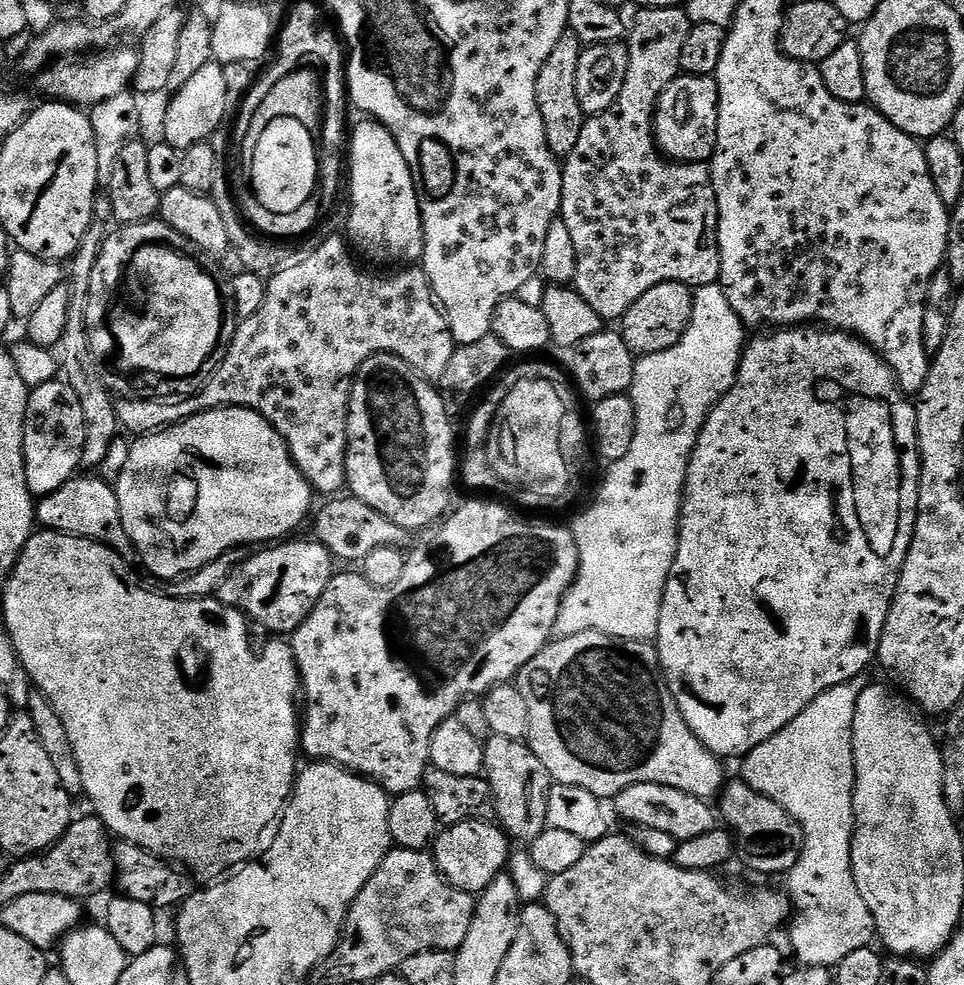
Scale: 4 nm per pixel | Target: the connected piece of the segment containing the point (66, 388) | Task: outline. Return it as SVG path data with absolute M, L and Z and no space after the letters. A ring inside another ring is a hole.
M57 378L39 384L28 394L28 405L24 415L24 465L26 466L26 482L33 497L39 498L61 488L66 481L81 471L82 450L86 446L86 430L88 423L82 418L82 402L78 402L78 394L63 379Z

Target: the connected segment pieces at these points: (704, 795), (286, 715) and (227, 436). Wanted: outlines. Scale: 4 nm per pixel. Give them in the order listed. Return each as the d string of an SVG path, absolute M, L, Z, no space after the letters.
M579 632L569 636L560 636L553 639L542 649L526 666L521 668L515 677L514 683L519 688L522 698L526 698L526 706L530 706L530 730L526 737L529 748L538 754L538 762L546 766L548 775L553 781L566 786L582 786L582 790L590 790L590 794L601 798L615 798L626 786L635 784L661 784L670 786L674 790L682 790L699 800L709 802L715 801L719 797L725 783L724 768L721 757L716 756L707 746L701 742L686 726L686 718L678 710L674 698L670 694L668 684L664 680L664 673L660 670L660 656L651 643L642 640L623 640L607 636L601 632Z
M37 531L26 542L7 582L2 585L2 626L12 640L23 675L28 675L36 683L33 684L35 691L44 695L54 706L54 710L58 710L58 718L62 718L62 726L66 726L66 734L70 734L74 758L78 758L83 795L88 796L92 803L91 811L100 817L104 827L113 837L145 848L147 852L153 852L164 860L179 862L199 879L201 876L204 882L212 882L253 859L252 851L255 850L260 835L277 823L292 794L292 785L298 775L296 752L298 756L302 723L302 716L298 711L300 672L296 668L292 646L287 639L269 639L272 641L261 650L260 656L252 649L252 640L248 637L250 621L237 608L231 608L215 598L181 600L175 594L163 596L148 588L135 588L124 581L116 563L116 553L97 540L88 540L84 536L67 536L65 532Z
M209 408L207 412L186 418L181 424L170 424L167 428L161 428L159 432L150 432L146 436L139 437L132 444L126 470L122 470L120 477L114 481L114 487L118 494L118 510L122 510L122 526L126 526L126 534L132 539L138 556L140 552L140 560L144 563L145 570L160 580L172 580L171 582L179 581L189 572L197 572L199 568L206 566L206 562L214 562L224 552L243 549L243 544L264 546L269 542L283 541L295 533L292 531L307 518L308 511L309 516L313 511L312 487L292 461L288 443L278 434L276 427L253 408Z

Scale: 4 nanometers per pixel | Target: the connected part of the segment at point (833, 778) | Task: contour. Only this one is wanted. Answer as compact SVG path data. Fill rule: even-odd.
M857 678L818 694L818 698L814 698L814 702L810 702L798 718L794 718L794 722L778 730L774 738L766 738L762 746L749 752L742 760L742 779L758 794L778 802L778 806L782 806L782 810L786 810L786 814L790 814L790 818L794 818L804 831L802 854L786 873L786 895L794 909L794 919L790 924L792 952L796 955L797 965L806 968L835 969L842 958L854 954L854 950L869 947L876 936L876 923L870 914L870 906L862 902L862 894L858 894L852 873L852 834L856 830L852 809L856 785L852 727L854 710L864 685L865 681Z

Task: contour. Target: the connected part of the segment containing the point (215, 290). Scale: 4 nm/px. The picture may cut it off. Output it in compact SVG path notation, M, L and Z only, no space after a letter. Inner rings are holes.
M141 243L135 249L135 261L128 264L128 276L136 280L132 288L136 292L144 291L144 305L140 312L124 312L125 324L119 328L121 344L124 346L119 363L132 372L153 372L156 376L184 376L188 368L196 372L208 360L208 352L216 348L220 340L220 331L224 328L224 304L220 301L220 288L216 280L196 260L188 256L180 256L177 260L160 260L159 243ZM188 320L188 344L179 340L180 332L176 323L184 324Z

